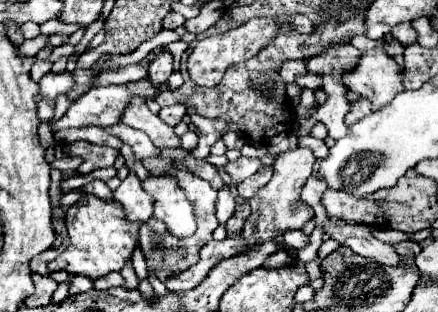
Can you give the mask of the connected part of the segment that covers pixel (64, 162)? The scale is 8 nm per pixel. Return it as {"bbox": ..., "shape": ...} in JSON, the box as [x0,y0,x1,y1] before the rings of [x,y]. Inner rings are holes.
{"bbox":[50,157,80,173],"shape":[[[62,157],[62,159],[54,159],[50,163],[50,167],[54,169],[60,169],[62,173],[68,173],[68,171],[76,171],[76,165],[80,165],[80,161],[76,157]]]}

